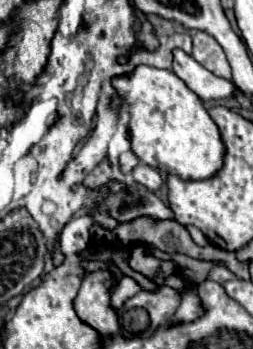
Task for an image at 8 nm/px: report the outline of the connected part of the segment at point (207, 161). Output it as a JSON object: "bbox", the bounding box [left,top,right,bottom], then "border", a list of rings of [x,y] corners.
{"bbox":[112,65,224,179],"border":[[[138,65],[132,73],[112,77],[112,87],[126,105],[130,149],[140,161],[182,179],[206,179],[220,169],[224,155],[220,131],[198,95],[172,71]]]}

